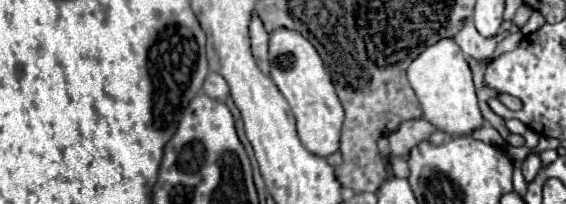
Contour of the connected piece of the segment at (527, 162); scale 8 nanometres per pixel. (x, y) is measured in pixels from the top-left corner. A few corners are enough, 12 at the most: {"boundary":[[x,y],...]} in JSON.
{"boundary":[[537,152],[521,162],[521,172],[527,182],[535,178],[541,168]]}

